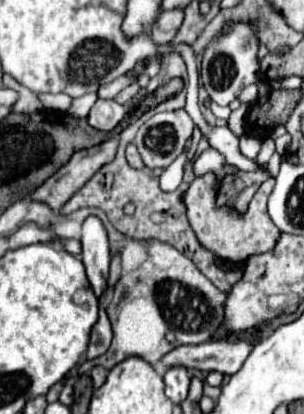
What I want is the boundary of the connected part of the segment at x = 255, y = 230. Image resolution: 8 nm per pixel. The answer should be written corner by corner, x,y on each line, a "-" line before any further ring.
207,173
203,177
197,177
191,187
185,193
185,205
187,205
187,219
191,229
195,231
199,243
215,253
221,259
233,261
233,263
243,263
247,257
271,251
275,247
275,241
279,241
279,229
275,229
275,223
271,221
267,213
267,197
273,191
275,179
267,179
255,197
249,203
249,209
245,215
237,215
229,207
217,207
215,205
215,173

